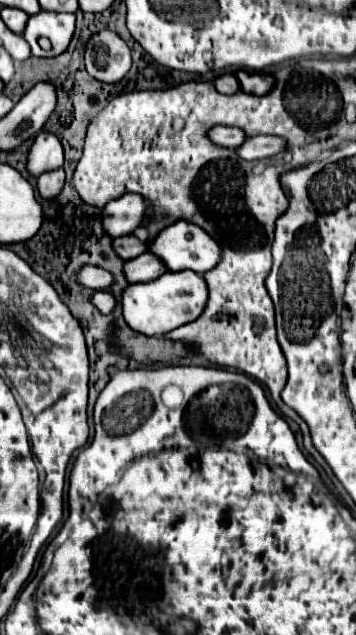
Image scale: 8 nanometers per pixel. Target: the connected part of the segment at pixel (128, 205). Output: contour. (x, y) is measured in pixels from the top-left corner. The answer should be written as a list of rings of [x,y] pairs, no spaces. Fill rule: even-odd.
[[[123,195],[119,199],[109,201],[101,209],[101,223],[103,231],[109,237],[119,237],[119,235],[129,235],[133,229],[145,223],[145,199],[139,195]]]

